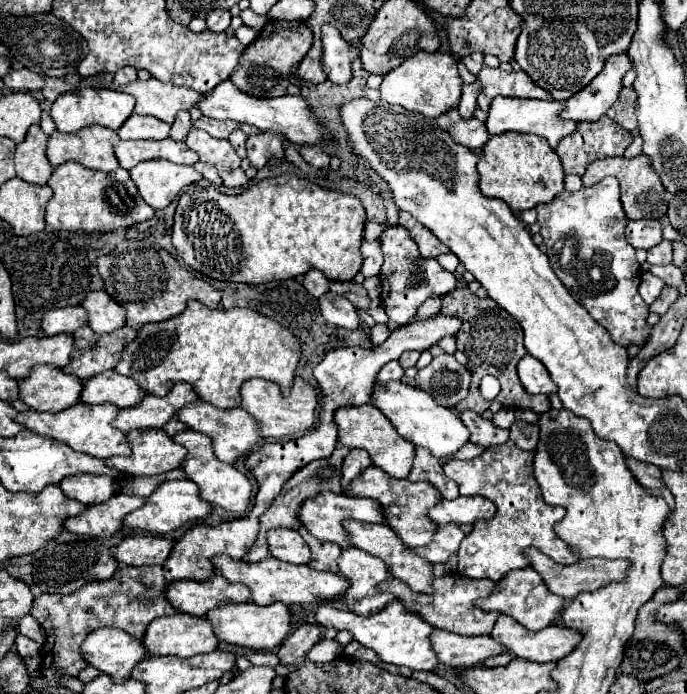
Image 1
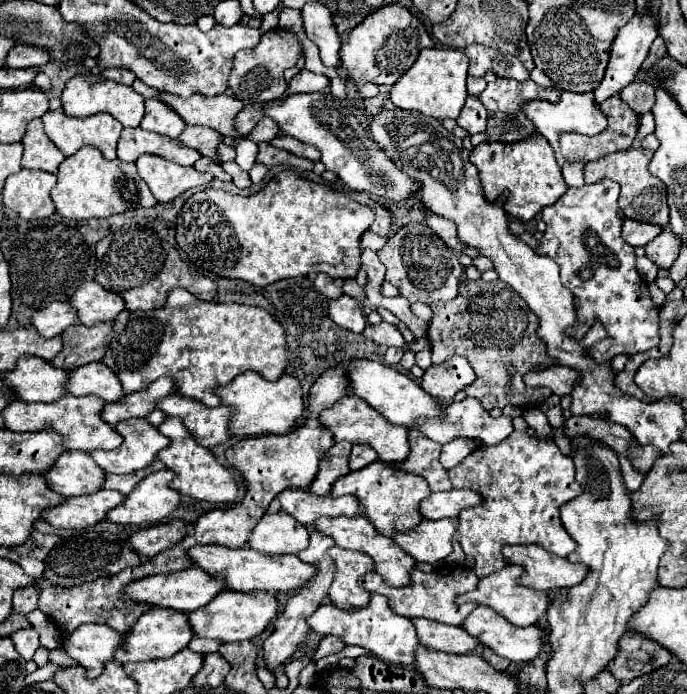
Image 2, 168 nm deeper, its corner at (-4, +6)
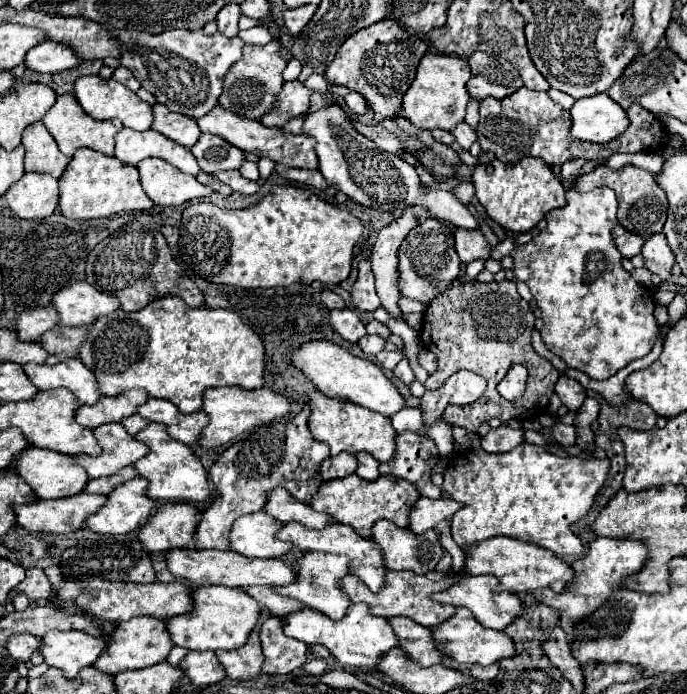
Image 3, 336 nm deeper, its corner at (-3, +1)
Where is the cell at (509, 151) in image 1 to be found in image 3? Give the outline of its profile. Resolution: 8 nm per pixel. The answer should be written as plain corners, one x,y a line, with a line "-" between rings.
523,158
515,164
503,164
493,160
493,174
485,172
485,164
477,164
473,168
473,186
477,190
477,200
487,210
493,222
503,226
507,232
521,234
529,232
537,226
537,222
553,208
565,204
565,188
561,186
559,178
553,174
551,166
541,158

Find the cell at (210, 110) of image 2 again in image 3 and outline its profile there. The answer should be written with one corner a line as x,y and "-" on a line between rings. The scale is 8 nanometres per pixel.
215,106
211,112
205,116
197,118
197,126
203,132
209,134
219,134
219,138
231,142
233,146
241,148
243,152
253,152
255,156
267,156
273,162
281,162
285,166
295,166
295,168
317,168
317,154
315,154
315,140
311,136
293,136
279,132
279,128
267,128
261,126
259,120
251,118
239,118
239,114
231,114
231,110
223,110
223,106

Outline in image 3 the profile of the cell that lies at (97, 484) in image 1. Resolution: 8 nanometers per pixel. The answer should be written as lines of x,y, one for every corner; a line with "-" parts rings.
27,448
23,450
23,454
15,460
13,470
25,478
25,482
35,490
35,494
43,500
53,500
53,498
69,498
75,496
79,492
83,492
83,488
87,486
87,472
71,458
53,450
43,450
43,448

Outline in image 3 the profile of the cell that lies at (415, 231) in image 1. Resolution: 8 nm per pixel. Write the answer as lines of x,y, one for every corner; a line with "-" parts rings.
455,228
453,238
455,238
455,250
463,264
477,260
477,258
483,258
483,260
489,258
491,248
489,248
489,244
485,244
483,232
479,228
475,228
475,230

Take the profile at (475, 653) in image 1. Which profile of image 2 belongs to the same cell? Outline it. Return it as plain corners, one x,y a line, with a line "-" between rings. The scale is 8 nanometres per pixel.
414,617
410,621
416,627
418,641
428,649
444,651
444,653
452,653
452,651
468,651
470,653
478,647
478,641
474,637
468,637
468,633
464,633
462,627
436,623
436,621
428,621
422,617

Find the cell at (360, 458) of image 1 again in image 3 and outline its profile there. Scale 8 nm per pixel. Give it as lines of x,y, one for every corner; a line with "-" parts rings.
359,452
357,454
357,462
359,462
359,468
357,468
357,476
365,478
365,480
375,480
379,476
379,462
367,454
367,452

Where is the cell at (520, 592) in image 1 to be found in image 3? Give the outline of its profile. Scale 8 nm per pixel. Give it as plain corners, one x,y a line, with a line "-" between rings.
467,576
461,582
453,584
449,590
435,594
433,598
437,602
443,604
451,604
451,606
465,606
473,612
473,616
487,628
493,630
505,630
521,612
523,612
523,602
517,594
507,594
507,592
499,592
499,578
491,578
491,576

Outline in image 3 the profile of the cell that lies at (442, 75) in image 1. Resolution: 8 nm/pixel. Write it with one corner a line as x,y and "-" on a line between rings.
425,54
419,68
417,76
407,90
407,96
403,96
401,102
401,114
415,124
417,128
433,130
433,128
443,128
443,130
453,130
457,122
465,118
465,108
469,102
467,94
467,80
471,76
469,62
461,56
447,56
447,54

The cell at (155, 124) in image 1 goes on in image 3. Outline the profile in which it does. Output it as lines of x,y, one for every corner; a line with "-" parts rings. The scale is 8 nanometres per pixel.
161,102
153,104
153,126
151,128
159,130
159,134
163,134
181,146
187,146
187,148
191,148
201,134
201,130
197,128
193,118
171,112

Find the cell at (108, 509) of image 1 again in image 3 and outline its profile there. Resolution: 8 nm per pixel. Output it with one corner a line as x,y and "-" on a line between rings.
81,492
63,500
37,500
27,506
15,506
15,514
17,524
31,532
67,534
79,530
105,502
107,496

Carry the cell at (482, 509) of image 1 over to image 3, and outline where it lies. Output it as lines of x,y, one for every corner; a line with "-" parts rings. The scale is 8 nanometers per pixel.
419,498
419,502
411,510
411,524
409,530
415,534
421,534
429,528
435,528
441,520
451,518
457,510
461,510
463,504
453,500
453,498
439,498
439,500
429,500
429,498

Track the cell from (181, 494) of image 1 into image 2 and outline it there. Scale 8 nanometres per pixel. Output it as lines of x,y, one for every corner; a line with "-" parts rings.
168,469
150,473
126,495
122,505
106,513
106,519
116,525
154,525
168,519
180,503
180,493
168,489
170,481
172,473

